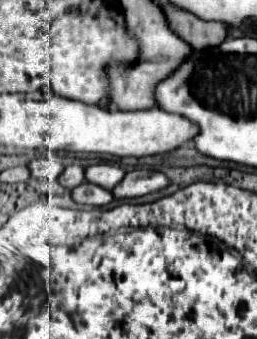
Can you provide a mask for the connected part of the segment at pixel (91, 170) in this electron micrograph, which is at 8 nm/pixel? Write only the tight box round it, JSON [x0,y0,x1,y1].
[84,163,124,191]

